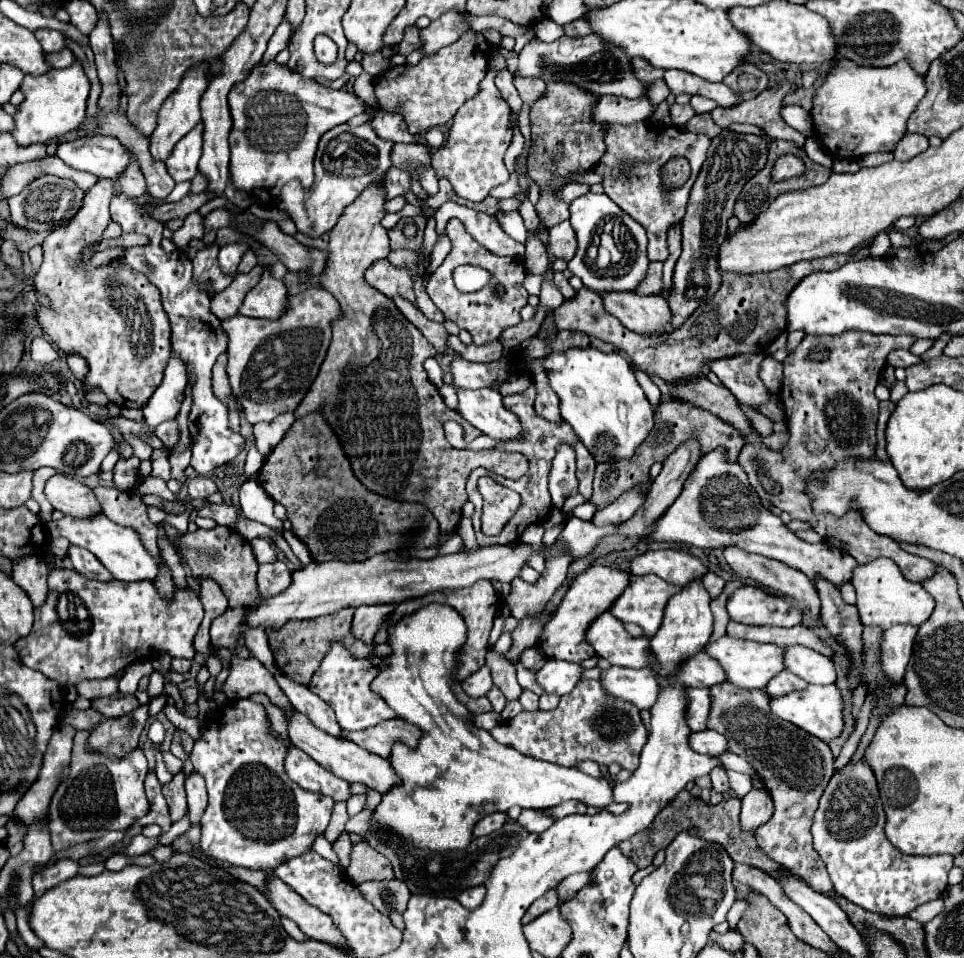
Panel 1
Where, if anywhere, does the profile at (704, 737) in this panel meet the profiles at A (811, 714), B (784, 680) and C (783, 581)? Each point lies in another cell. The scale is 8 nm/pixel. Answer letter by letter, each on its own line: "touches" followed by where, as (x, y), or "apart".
A: apart
B: apart
C: apart

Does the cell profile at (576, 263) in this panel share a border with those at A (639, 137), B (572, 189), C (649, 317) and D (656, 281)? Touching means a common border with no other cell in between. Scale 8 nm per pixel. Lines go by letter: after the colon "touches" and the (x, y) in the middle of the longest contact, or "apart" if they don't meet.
A: touches (646, 238)
B: touches (578, 196)
C: touches (617, 291)
D: touches (643, 277)

